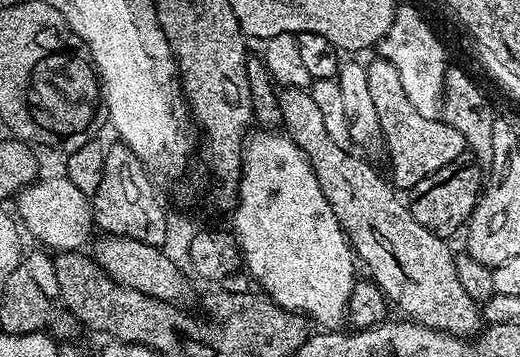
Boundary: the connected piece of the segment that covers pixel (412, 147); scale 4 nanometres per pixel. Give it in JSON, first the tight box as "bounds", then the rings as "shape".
{"bounds":[366,56,466,192],"shape":[[[379,56],[373,58],[372,63],[370,61],[367,63],[366,69],[370,84],[370,97],[374,99],[374,108],[378,111],[378,120],[384,133],[384,146],[386,151],[388,150],[388,162],[392,165],[390,181],[397,191],[408,192],[418,184],[418,180],[430,176],[430,172],[438,172],[438,168],[446,168],[446,164],[461,157],[466,150],[465,141],[461,132],[441,121],[440,118],[421,116],[414,109],[414,104],[410,104],[410,100],[406,100],[406,92],[402,92],[402,80],[398,80],[398,68],[394,68],[394,64],[390,64],[390,60]]]}

